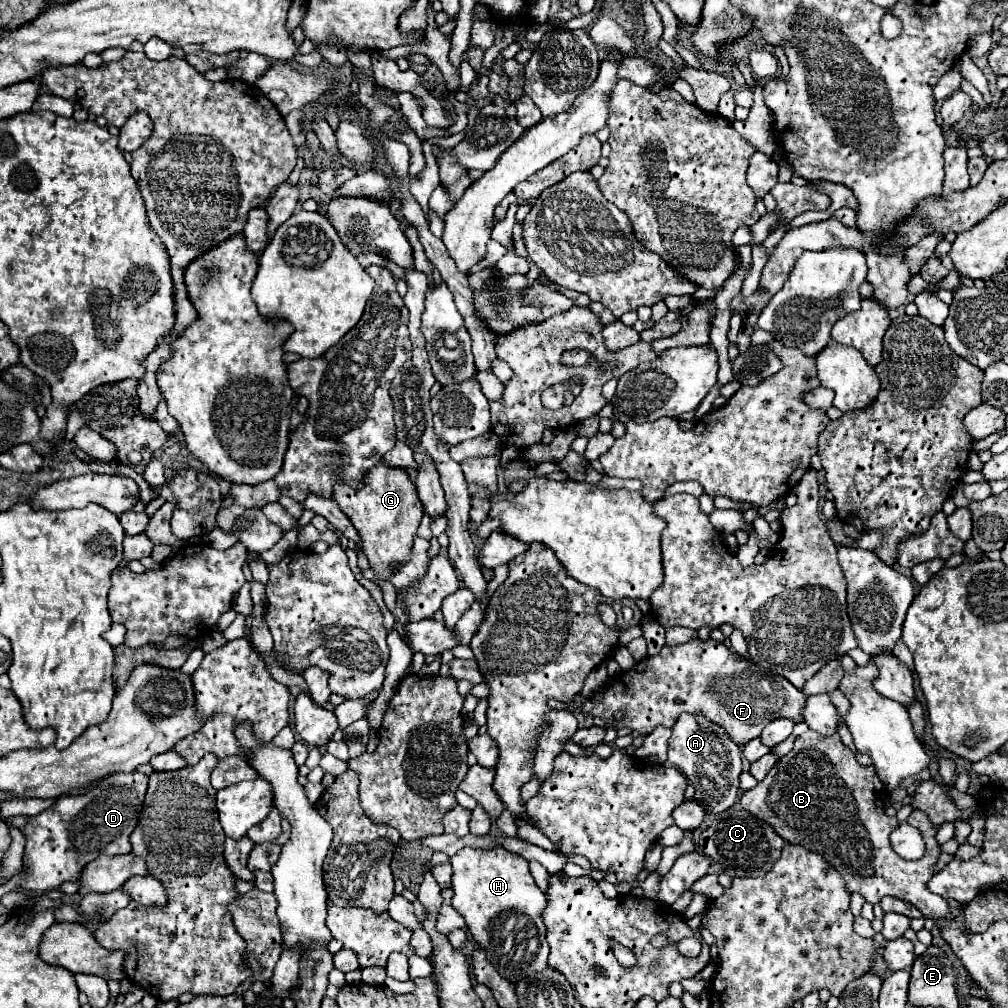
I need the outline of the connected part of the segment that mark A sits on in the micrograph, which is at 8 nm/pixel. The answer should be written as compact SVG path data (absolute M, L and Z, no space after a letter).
M680 715L668 741L668 763L696 787L694 797L708 813L720 813L734 805L740 789L738 775L742 773L742 753L732 737L714 721L708 721L704 715Z

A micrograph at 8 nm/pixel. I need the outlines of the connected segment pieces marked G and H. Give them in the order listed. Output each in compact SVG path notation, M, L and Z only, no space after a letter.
M380 461L378 465L368 469L368 473L364 473L360 489L350 487L340 479L340 473L336 473L334 499L358 529L362 551L368 557L370 567L376 571L378 579L388 579L392 567L408 561L424 509L416 495L416 485L410 481L404 469L392 469L390 465L384 465L384 461Z
M496 845L492 849L464 847L450 863L454 869L452 905L466 919L468 931L486 949L488 961L498 973L514 983L542 971L550 953L542 923L546 895L534 883L528 861Z

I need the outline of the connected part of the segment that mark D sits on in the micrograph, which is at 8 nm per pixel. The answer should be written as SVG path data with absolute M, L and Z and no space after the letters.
M140 771L132 773L110 773L108 777L100 779L96 787L82 795L62 795L54 801L52 807L42 811L36 817L28 817L26 827L22 833L26 835L26 849L24 849L24 861L28 865L28 877L22 881L20 887L30 891L52 891L58 889L64 881L76 881L82 873L82 869L94 861L100 853L106 855L126 855L130 853L130 833L136 827L138 811L144 801L144 793L148 787L148 775Z

